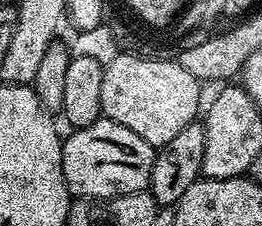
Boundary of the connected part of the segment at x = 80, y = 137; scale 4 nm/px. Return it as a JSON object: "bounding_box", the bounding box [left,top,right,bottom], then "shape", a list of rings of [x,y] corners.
{"bounding_box":[63,116,157,200],"shape":[[[100,116],[88,126],[72,129],[70,133],[72,134],[63,138],[63,171],[67,191],[75,198],[106,200],[134,196],[148,189],[150,170],[153,168],[157,150],[145,140],[141,140],[141,136],[137,136],[137,132],[129,132],[129,128],[117,124],[113,119]]]}

